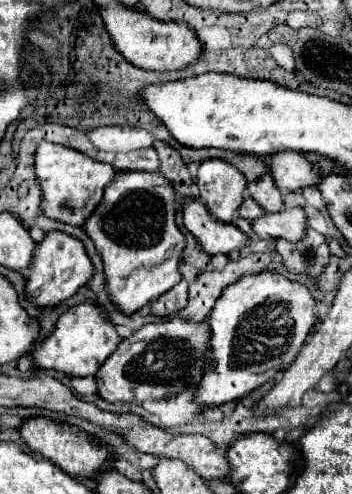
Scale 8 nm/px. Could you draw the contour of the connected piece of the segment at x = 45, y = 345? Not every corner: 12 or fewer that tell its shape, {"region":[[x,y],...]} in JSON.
{"region":[[100,308],[64,310],[34,368],[94,376],[122,340]]}

